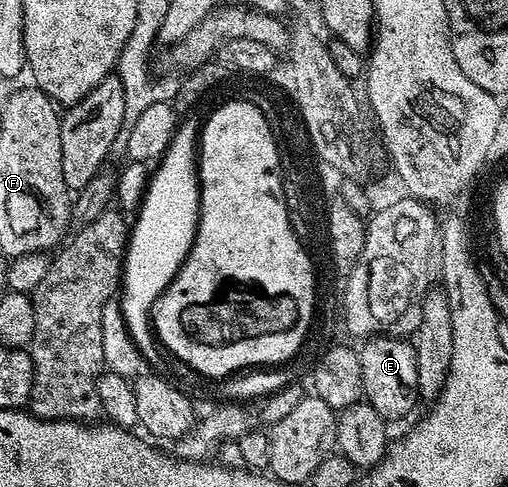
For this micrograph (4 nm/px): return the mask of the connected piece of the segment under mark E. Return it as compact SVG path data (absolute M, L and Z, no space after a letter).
M372 337L358 348L363 399L388 421L403 419L420 402L415 348L403 337Z

